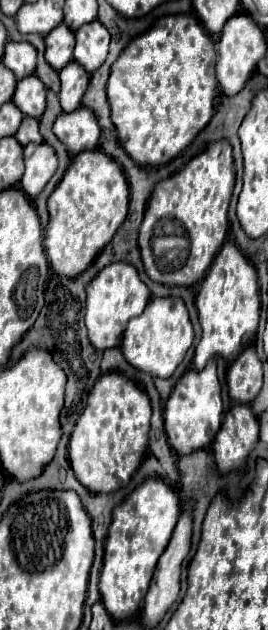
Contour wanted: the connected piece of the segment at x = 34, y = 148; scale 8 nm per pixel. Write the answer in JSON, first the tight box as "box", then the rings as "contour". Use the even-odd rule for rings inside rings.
{"box":[21,142,57,198],"contour":[[[31,142],[25,146],[23,156],[25,156],[25,174],[21,178],[21,190],[29,198],[35,198],[45,188],[49,178],[55,174],[57,154],[53,146],[49,146],[47,142],[41,144]]]}

